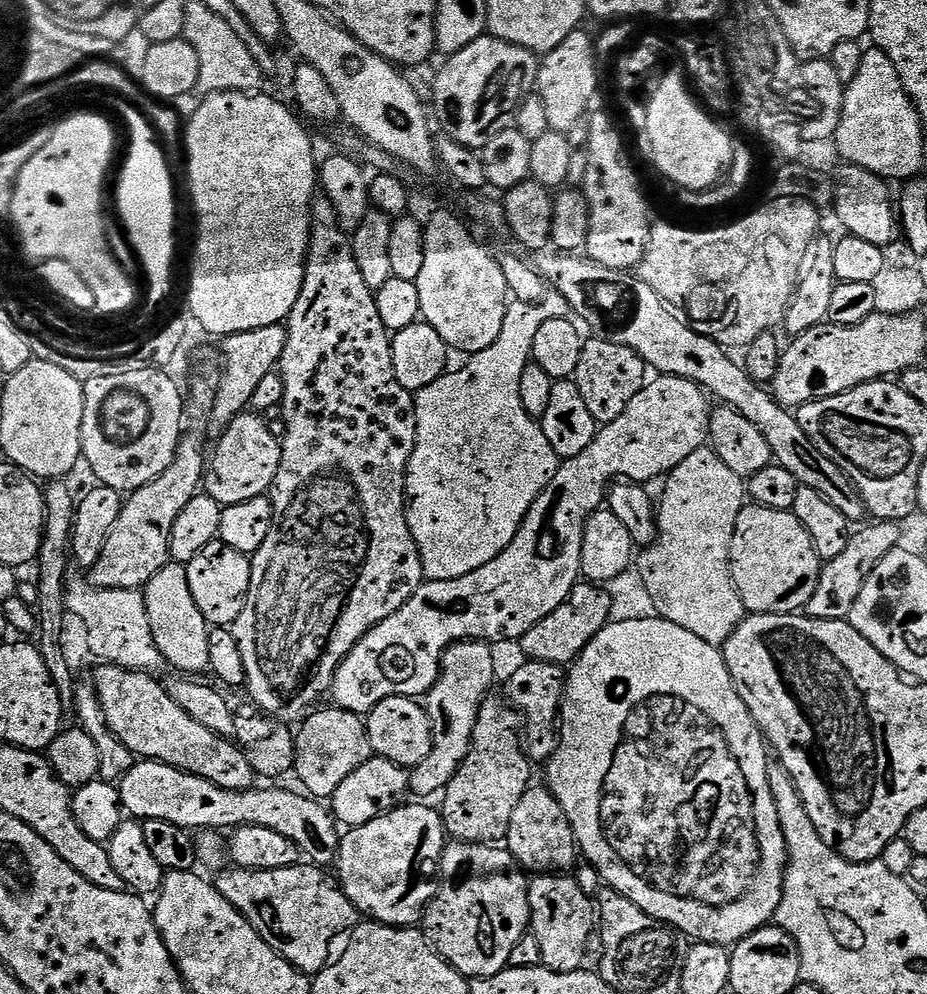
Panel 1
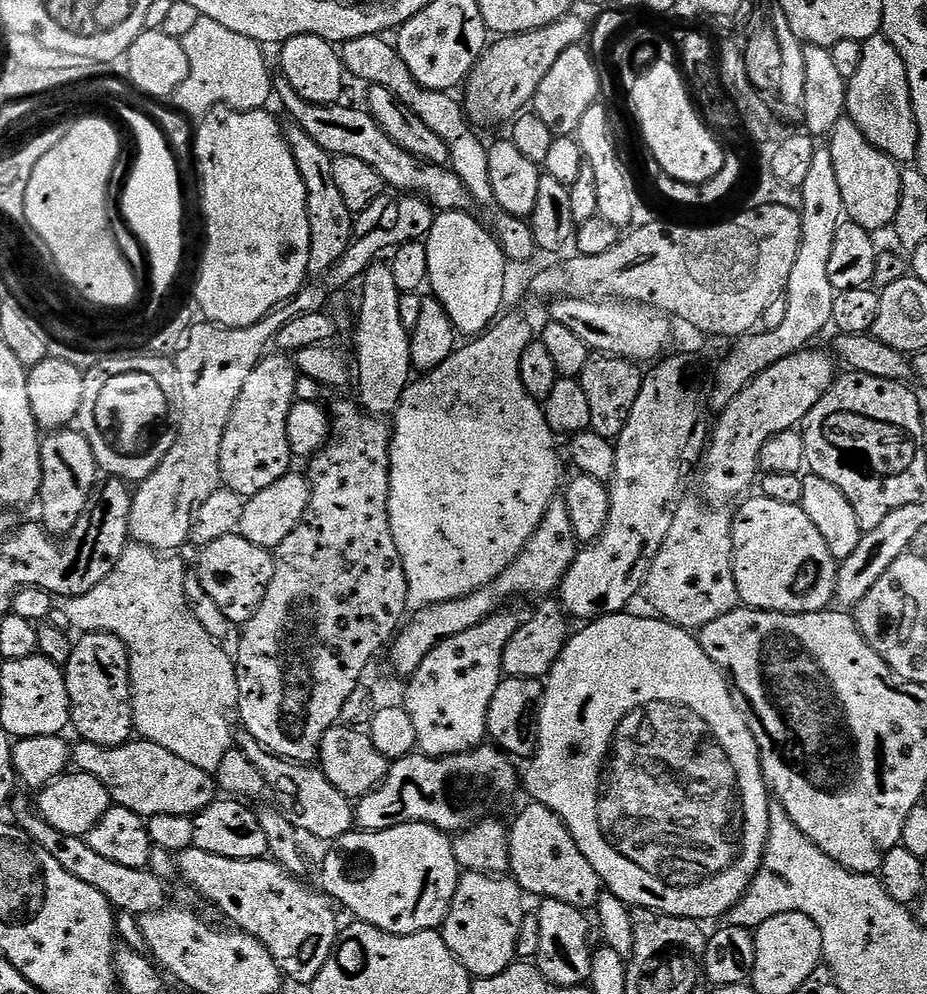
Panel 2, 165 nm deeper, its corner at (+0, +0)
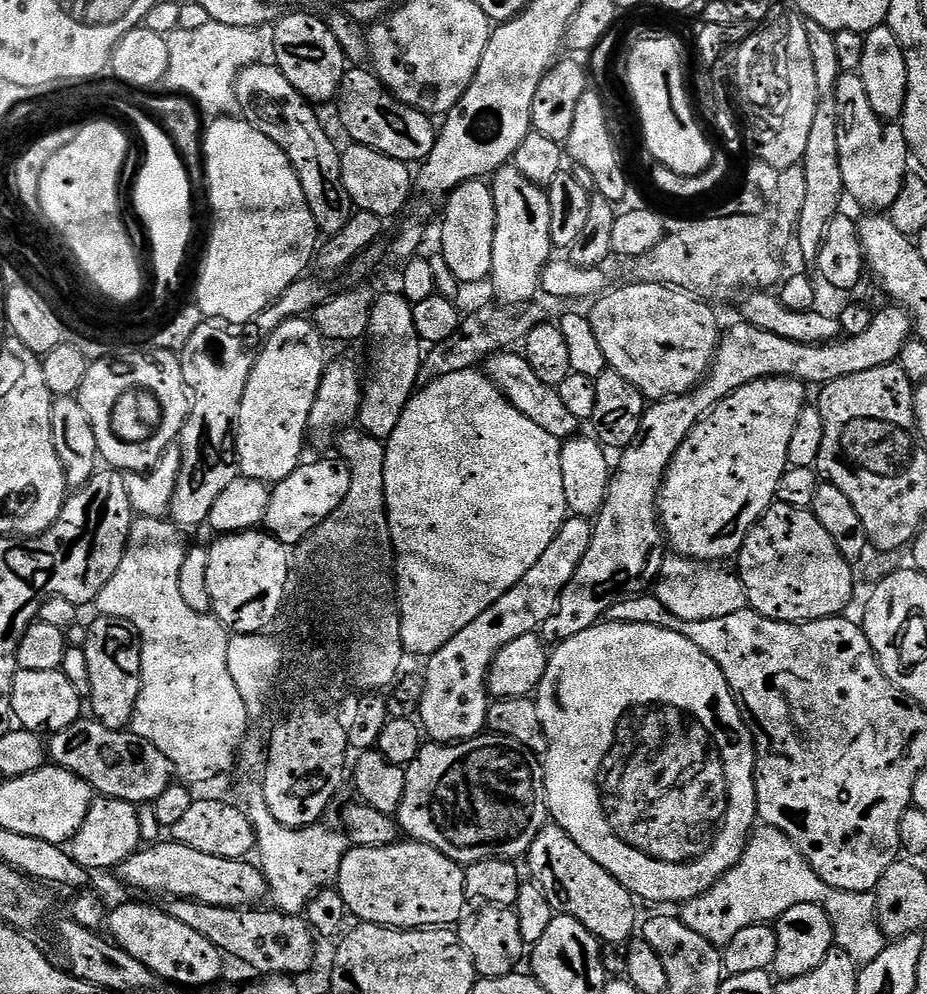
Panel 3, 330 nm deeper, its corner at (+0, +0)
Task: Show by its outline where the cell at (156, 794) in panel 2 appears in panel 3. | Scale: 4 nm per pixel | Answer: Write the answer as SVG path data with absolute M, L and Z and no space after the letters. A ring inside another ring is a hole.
M94 718L75 720L70 726L66 726L66 730L51 733L46 747L51 763L55 767L70 770L75 776L87 782L93 793L100 796L118 798L122 802L130 802L137 806L151 805L152 801L158 798L158 794L162 794L162 790L166 790L174 782L172 767L166 754L162 754L162 750L150 746L146 738L138 738L130 730L110 730Z

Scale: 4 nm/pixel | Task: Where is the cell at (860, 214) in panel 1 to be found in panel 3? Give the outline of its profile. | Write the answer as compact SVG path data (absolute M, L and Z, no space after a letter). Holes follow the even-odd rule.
M841 72L834 99L838 106L838 163L842 165L847 199L868 208L864 210L887 210L894 198L898 198L898 190L902 190L904 177L910 172L910 153L904 129L899 123L874 114L862 78L857 73Z

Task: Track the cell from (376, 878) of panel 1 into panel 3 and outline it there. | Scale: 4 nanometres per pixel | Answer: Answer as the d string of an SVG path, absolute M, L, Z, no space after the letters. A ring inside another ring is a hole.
M397 842L377 848L349 847L334 887L357 921L381 924L383 928L456 926L466 912L464 868L429 844Z

